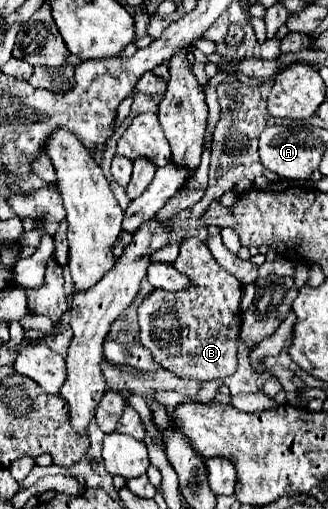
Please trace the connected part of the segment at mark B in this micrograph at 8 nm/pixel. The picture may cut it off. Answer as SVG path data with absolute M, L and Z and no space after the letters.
M197 237L182 243L174 265L190 279L190 287L178 293L156 289L142 301L138 307L140 343L176 377L212 381L236 373L242 283L214 263L210 250Z

